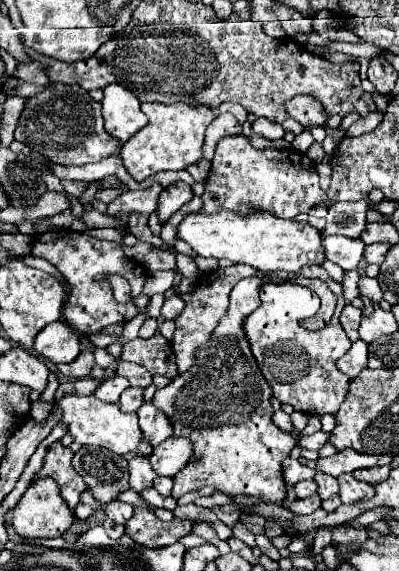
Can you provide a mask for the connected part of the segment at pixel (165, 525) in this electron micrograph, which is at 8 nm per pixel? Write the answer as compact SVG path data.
M137 506L133 518L125 524L125 532L143 548L163 548L179 542L183 536L193 532L193 520L171 520L163 522L155 516L149 506Z

